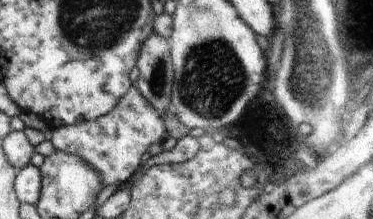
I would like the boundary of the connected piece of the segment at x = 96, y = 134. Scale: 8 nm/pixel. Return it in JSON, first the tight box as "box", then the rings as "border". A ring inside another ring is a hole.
{"box":[50,86,168,186],"border":[[[133,86],[107,116],[70,126],[56,127],[53,129],[50,142],[57,150],[78,155],[90,163],[102,175],[104,185],[126,186],[129,177],[142,165],[141,157],[145,155],[149,146],[152,143],[162,143],[168,137],[161,116],[152,105],[148,105],[148,101],[145,101],[140,91]]]}

